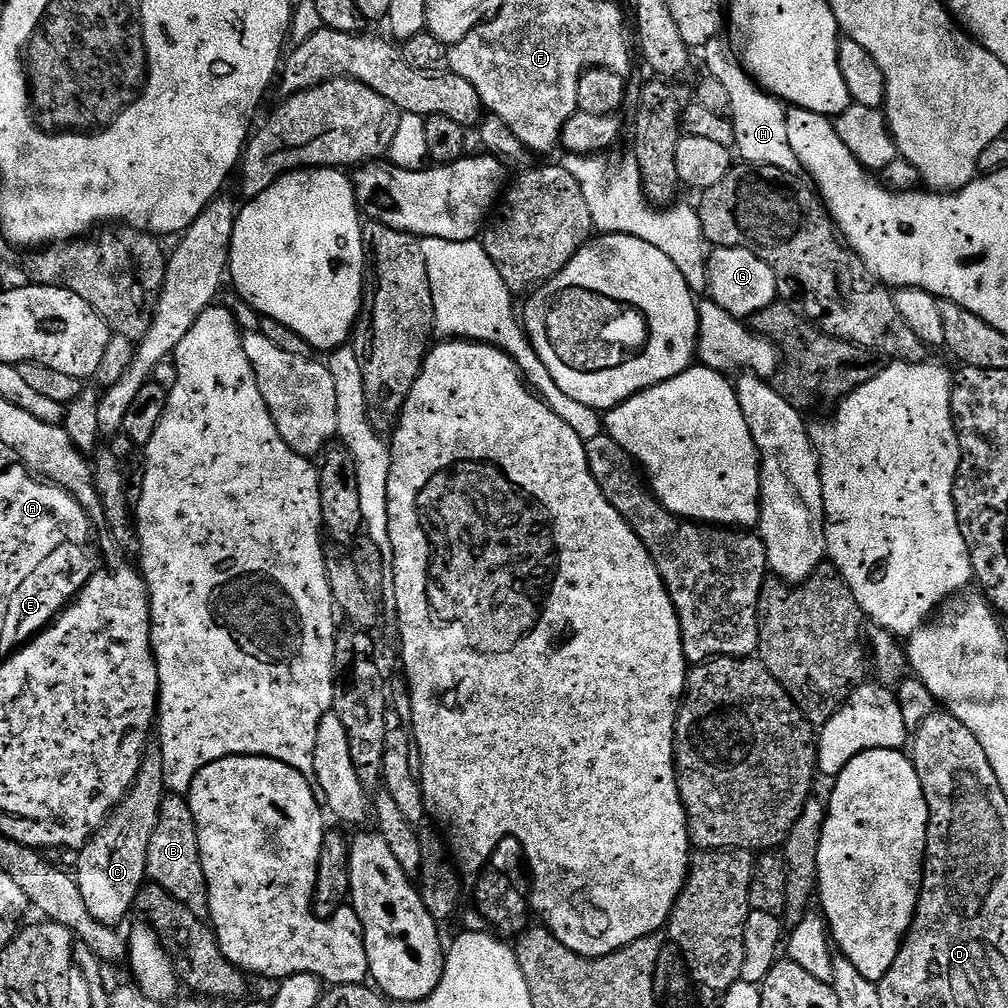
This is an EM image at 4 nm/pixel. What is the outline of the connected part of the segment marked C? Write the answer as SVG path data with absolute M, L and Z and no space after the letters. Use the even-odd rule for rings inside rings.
M152 746L144 753L132 788L108 815L107 822L79 849L77 856L80 857L76 860L74 875L78 890L82 890L82 902L86 902L86 910L90 910L90 914L106 926L114 928L123 925L128 911L133 911L136 895L146 883L146 854L150 850L150 837L158 826L158 810L165 795L162 754L159 747Z

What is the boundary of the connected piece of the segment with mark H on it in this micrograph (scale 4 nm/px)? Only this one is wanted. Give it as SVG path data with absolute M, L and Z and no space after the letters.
M717 38L709 42L708 45L703 48L702 56L704 56L705 66L708 67L708 69L706 69L707 75L713 76L718 82L722 82L722 87L726 90L726 95L730 97L728 112L730 113L730 119L734 126L734 134L736 135L735 151L738 153L738 156L738 151L740 151L740 156L744 159L741 161L743 161L745 165L774 166L783 172L792 172L794 168L794 157L792 147L790 146L788 131L786 130L788 113L785 105L777 100L775 96L768 95L768 93L749 76L743 64L740 63L737 53L730 47L730 44L729 48L730 49L728 49L728 44L724 41L724 38Z

